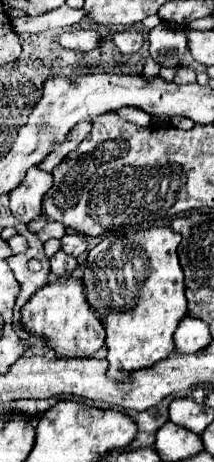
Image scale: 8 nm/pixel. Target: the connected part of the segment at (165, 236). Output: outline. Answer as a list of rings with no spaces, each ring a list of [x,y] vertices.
[[[153,227],[123,237],[105,237],[97,243],[85,263],[83,283],[89,307],[107,331],[107,377],[131,381],[131,371],[153,367],[173,349],[173,333],[187,315],[183,269],[177,257],[181,237],[169,227]]]

